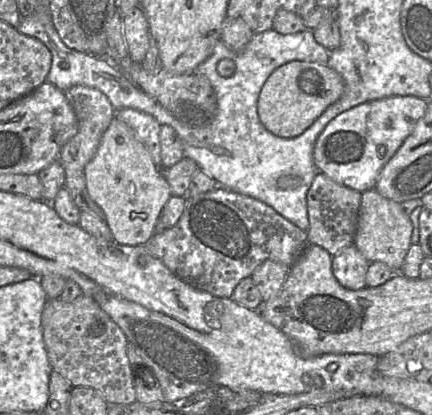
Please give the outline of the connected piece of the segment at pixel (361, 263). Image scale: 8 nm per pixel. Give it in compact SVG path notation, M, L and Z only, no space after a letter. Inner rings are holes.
M352 244L332 257L332 272L344 288L360 290L366 286L366 273L370 264Z

